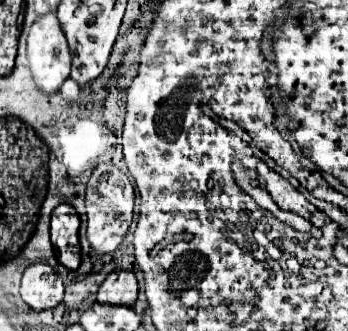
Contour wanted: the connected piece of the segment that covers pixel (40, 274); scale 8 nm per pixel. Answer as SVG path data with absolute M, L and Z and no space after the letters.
M33 262L23 272L21 296L33 310L55 308L63 300L63 280L47 262Z

